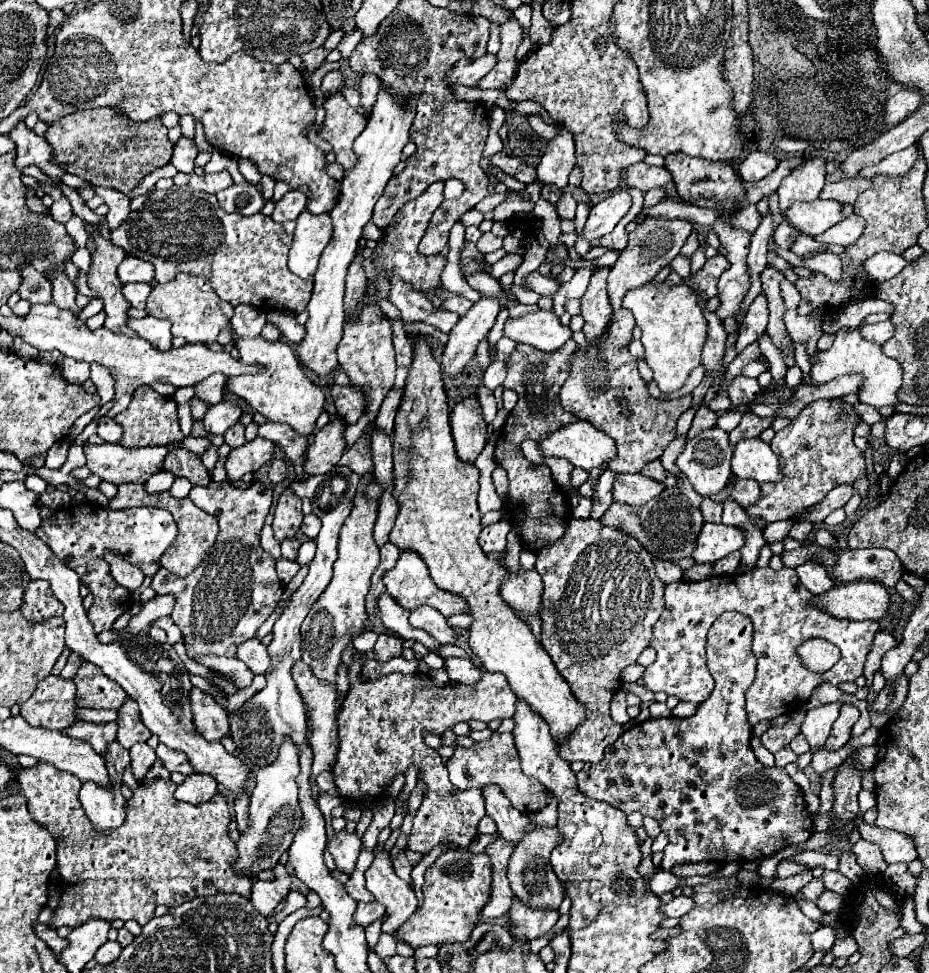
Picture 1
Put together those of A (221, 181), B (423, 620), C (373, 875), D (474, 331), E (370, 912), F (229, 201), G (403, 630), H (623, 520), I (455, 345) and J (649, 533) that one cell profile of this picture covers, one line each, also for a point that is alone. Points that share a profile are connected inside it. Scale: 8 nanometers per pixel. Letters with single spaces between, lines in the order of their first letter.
A
B
C
D I
E
F
G
H J

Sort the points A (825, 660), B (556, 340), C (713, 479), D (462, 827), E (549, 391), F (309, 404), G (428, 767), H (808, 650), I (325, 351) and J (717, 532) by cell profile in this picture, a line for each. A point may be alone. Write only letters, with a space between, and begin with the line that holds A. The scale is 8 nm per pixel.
A H
B
C
D G
E
F
I
J

